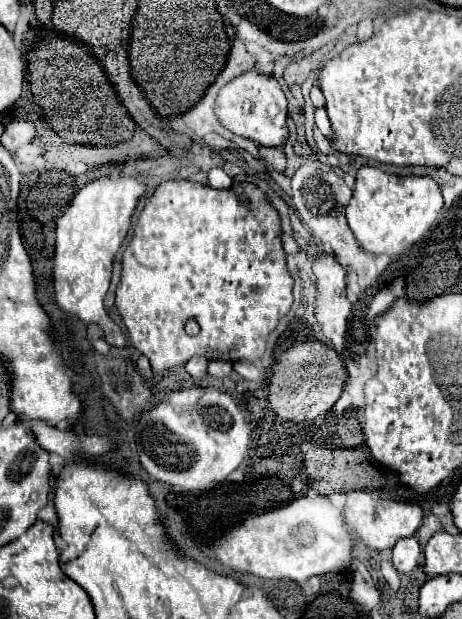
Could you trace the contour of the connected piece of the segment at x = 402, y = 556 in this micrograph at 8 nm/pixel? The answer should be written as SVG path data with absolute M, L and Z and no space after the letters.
M403 537L393 547L393 565L401 573L409 573L417 567L417 557L421 555L421 547L417 537Z

